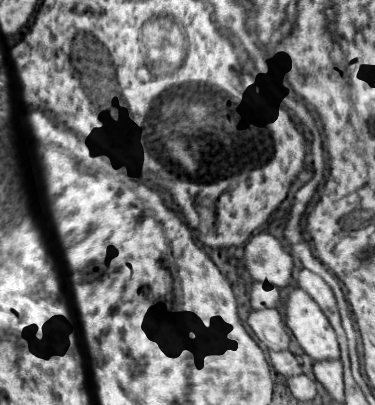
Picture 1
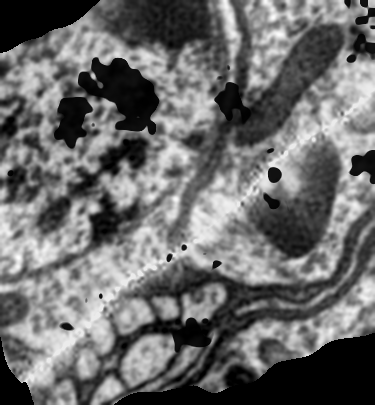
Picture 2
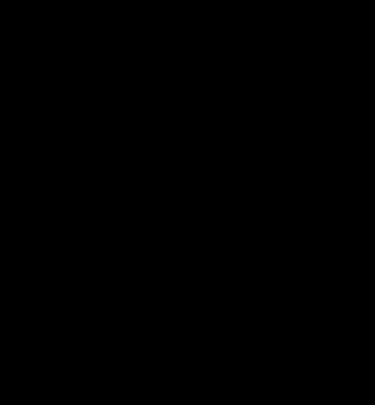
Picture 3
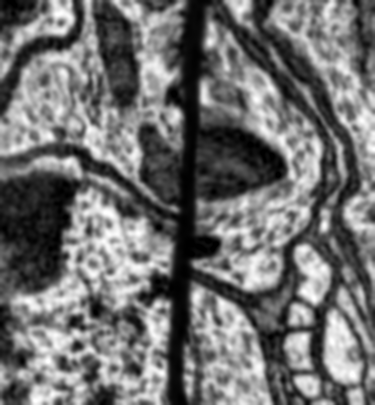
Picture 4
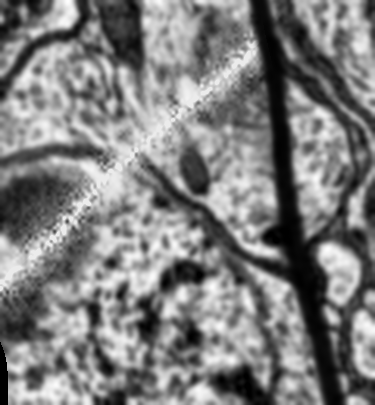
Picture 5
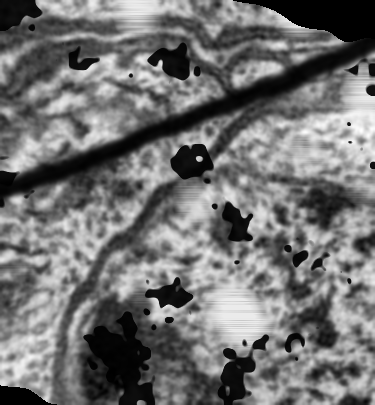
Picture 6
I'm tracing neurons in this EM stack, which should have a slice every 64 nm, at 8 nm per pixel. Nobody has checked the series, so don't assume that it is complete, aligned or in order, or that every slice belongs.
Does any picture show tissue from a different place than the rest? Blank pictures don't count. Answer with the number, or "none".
none

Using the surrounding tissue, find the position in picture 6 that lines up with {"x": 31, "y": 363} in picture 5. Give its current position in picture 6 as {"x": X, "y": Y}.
{"x": 271, "y": 400}

